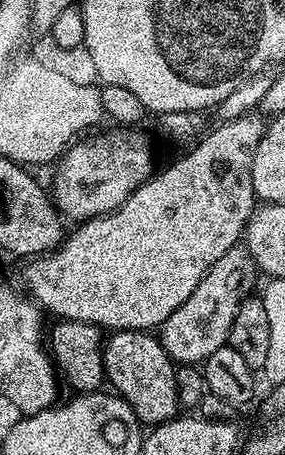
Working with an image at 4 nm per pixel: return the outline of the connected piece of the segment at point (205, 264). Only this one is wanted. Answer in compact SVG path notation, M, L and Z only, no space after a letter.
M247 112L218 125L222 126L216 127L211 134L203 133L183 158L176 159L163 170L161 167L148 181L140 184L120 208L111 214L101 214L99 218L79 221L75 225L78 227L63 237L57 250L45 256L31 257L22 274L21 285L25 293L47 315L55 314L53 317L58 320L87 322L106 332L150 332L161 327L162 322L192 296L212 264L216 264L228 248L239 245L246 232L246 223L256 209L252 160L267 123L261 113Z

